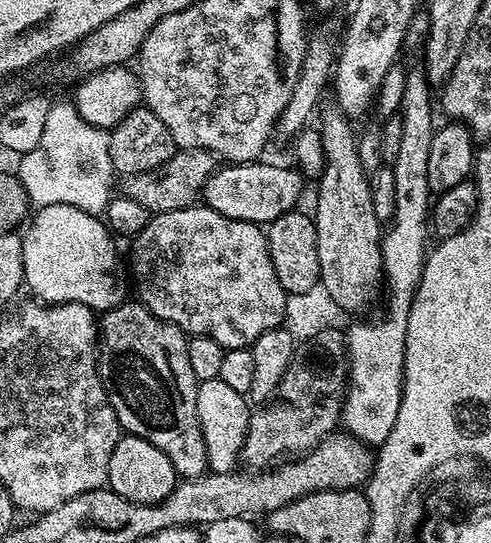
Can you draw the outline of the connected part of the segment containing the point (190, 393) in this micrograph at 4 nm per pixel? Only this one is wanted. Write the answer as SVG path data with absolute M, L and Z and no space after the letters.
M128 300L123 305L106 311L102 315L99 322L99 348L97 351L97 361L99 363L99 378L103 381L103 387L107 393L109 404L113 408L113 412L117 416L120 427L128 434L136 434L145 440L149 440L149 444L154 444L156 448L161 448L161 452L165 452L165 456L169 456L169 460L173 460L173 468L176 475L183 480L194 480L208 473L207 453L205 452L205 436L201 436L201 424L197 420L197 388L199 381L193 376L193 367L189 365L189 348L187 347L188 335L178 330L173 323L158 319L135 300Z

